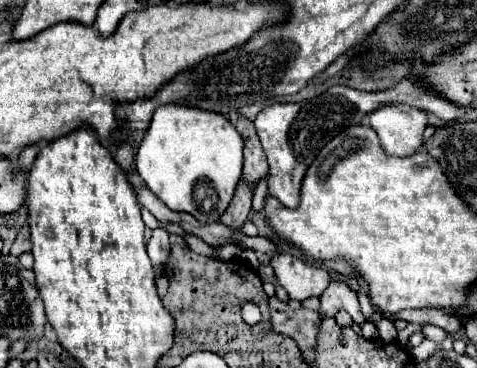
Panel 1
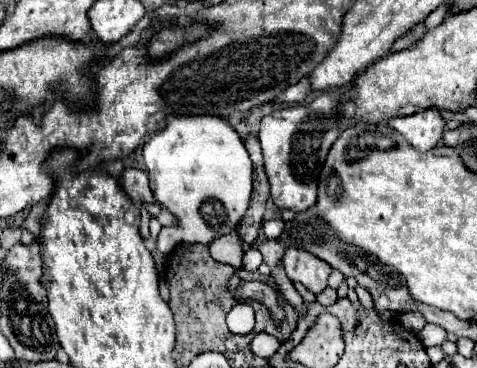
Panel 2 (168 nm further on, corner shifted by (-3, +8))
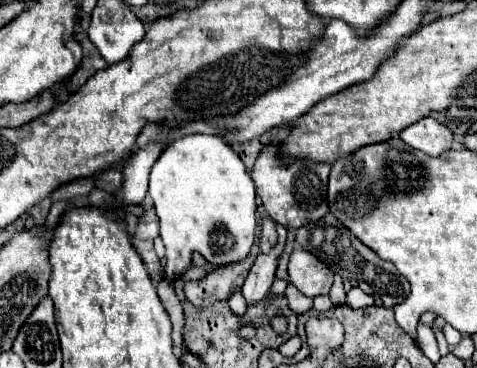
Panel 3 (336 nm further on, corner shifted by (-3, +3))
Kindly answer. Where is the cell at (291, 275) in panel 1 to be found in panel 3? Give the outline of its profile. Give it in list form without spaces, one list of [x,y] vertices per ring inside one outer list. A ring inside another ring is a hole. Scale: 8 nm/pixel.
[[[294,247],[288,263],[290,283],[306,297],[318,297],[330,291],[334,273],[312,253]]]

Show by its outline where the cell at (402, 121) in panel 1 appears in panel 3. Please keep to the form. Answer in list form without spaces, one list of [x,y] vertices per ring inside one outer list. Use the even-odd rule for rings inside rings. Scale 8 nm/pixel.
[[[432,117],[420,119],[418,123],[400,131],[400,139],[430,157],[438,157],[452,147],[452,131]]]

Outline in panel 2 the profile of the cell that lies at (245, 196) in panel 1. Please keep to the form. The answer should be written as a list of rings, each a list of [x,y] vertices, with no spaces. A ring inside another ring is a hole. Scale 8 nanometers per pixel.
[[[234,228],[230,234],[224,234],[224,236],[218,236],[216,240],[212,240],[212,244],[208,244],[208,248],[210,248],[210,254],[214,260],[230,264],[234,268],[242,266],[244,248],[240,244],[238,228]]]

